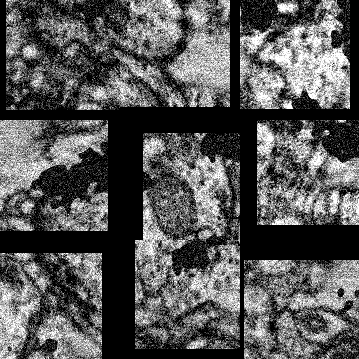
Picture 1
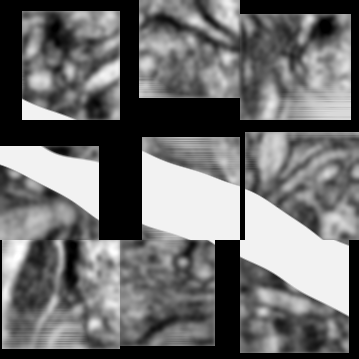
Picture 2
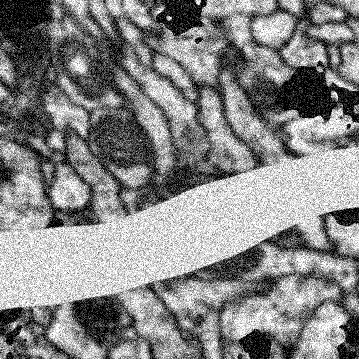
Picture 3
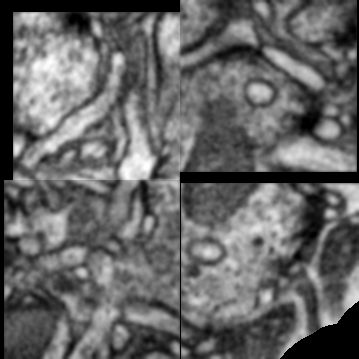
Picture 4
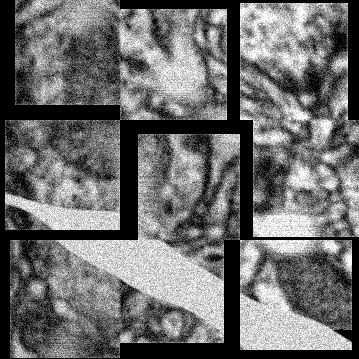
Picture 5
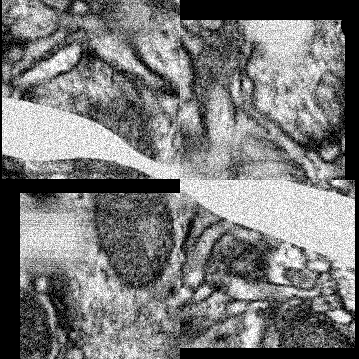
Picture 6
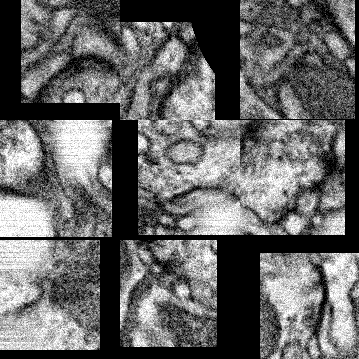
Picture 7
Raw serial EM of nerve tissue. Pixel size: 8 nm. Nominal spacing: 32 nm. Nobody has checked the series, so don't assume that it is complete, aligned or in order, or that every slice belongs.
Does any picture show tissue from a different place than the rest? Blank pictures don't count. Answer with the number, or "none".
3

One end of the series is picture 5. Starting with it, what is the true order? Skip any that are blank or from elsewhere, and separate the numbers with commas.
5, 6, 2, 4, 7, 1

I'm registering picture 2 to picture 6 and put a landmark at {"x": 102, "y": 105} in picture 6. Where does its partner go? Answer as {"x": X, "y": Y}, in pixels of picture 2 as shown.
{"x": 163, "y": 59}

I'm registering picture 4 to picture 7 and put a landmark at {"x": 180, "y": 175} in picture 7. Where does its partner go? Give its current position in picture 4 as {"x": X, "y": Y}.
{"x": 172, "y": 288}

